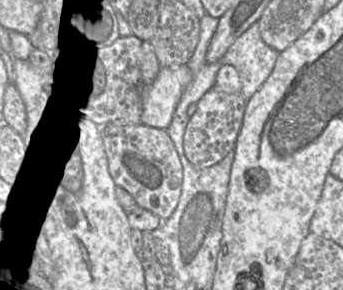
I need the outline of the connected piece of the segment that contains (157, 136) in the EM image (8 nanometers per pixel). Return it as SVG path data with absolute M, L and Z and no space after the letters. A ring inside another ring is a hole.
M97 124L108 170L116 186L125 189L136 204L167 220L181 195L183 168L166 129L137 124Z

